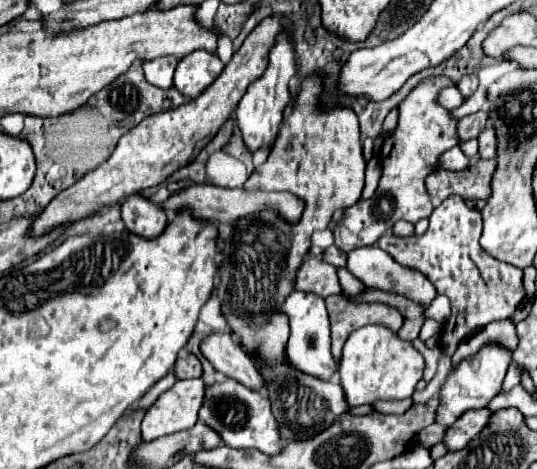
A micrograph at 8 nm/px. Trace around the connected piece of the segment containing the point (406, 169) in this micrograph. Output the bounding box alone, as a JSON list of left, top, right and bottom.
[334,76,458,252]

